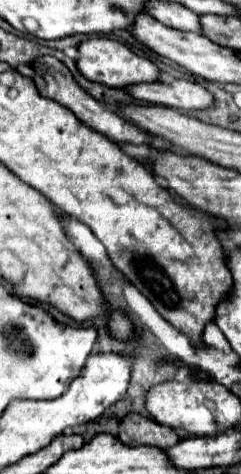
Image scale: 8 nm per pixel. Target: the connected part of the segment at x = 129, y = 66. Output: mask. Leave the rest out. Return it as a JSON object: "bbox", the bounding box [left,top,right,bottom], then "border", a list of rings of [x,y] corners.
{"bbox":[76,37,160,87],"border":[[[94,37],[94,39],[86,39],[84,43],[80,43],[78,49],[80,49],[80,57],[76,65],[80,73],[90,81],[98,81],[108,87],[128,87],[128,85],[160,79],[160,69],[152,61],[136,55],[128,45],[120,41],[106,39],[106,37]]]}

